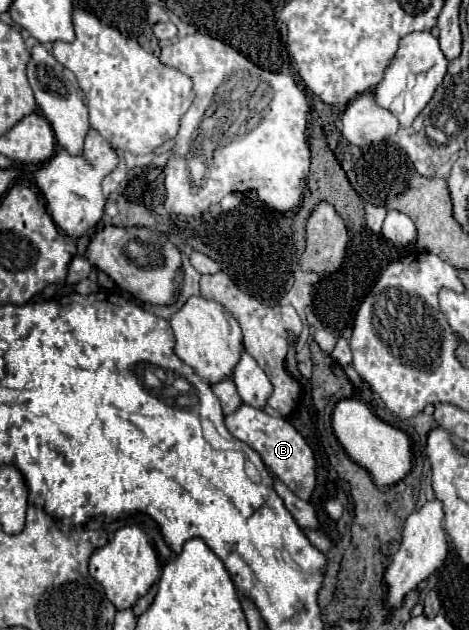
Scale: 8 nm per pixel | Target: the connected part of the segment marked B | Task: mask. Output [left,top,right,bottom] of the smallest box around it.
[225,405,315,501]

